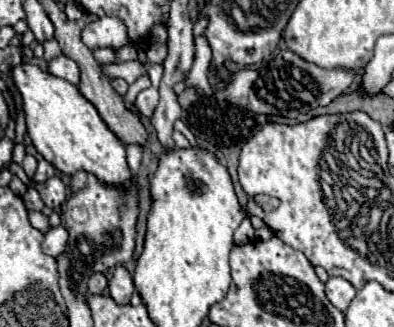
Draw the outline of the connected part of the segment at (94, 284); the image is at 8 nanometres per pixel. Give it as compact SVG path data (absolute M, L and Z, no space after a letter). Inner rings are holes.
M92 274L88 282L88 292L90 294L102 294L108 288L108 278L104 274Z

